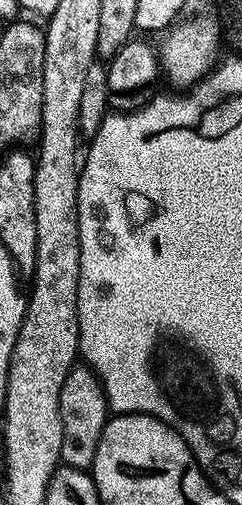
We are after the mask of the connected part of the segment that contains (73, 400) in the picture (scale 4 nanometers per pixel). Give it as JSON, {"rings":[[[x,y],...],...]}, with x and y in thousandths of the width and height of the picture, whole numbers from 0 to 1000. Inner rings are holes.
{"rings":[[[314,721],[269,745],[269,760],[252,760],[244,814],[260,850],[260,877],[244,897],[256,921],[293,923],[306,931],[372,933],[393,919],[393,897],[417,871],[417,855],[442,846],[450,826],[426,754],[393,743],[372,725]]]}

